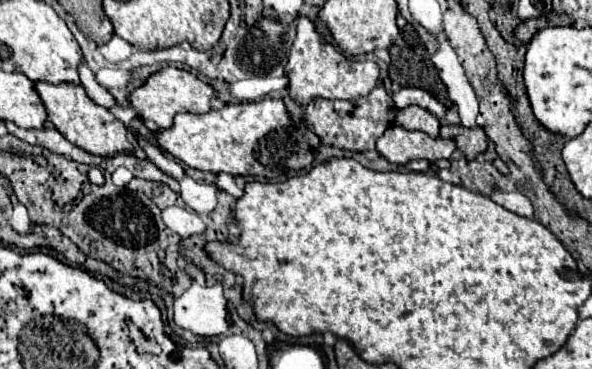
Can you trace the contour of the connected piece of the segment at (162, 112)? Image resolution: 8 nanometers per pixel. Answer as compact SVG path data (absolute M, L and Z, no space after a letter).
M167 66L161 72L153 74L145 86L131 92L131 106L137 110L137 114L147 122L153 124L153 128L165 130L173 126L173 118L179 112L197 112L205 114L211 110L211 100L215 98L215 90L209 82L201 80L197 74L181 68Z

